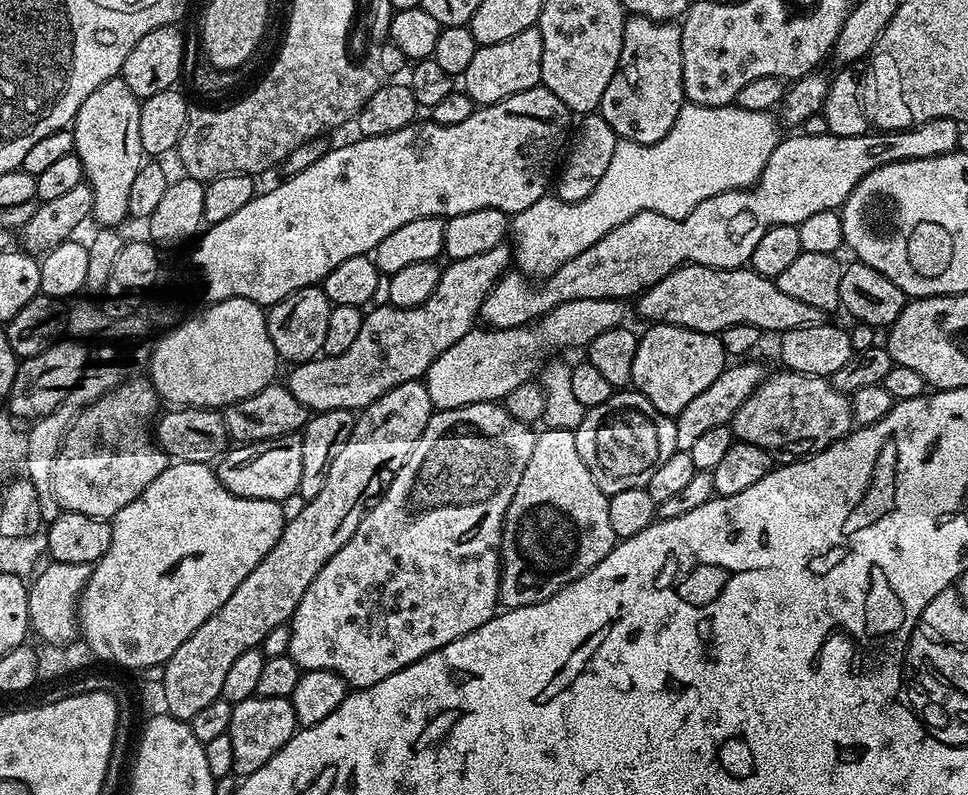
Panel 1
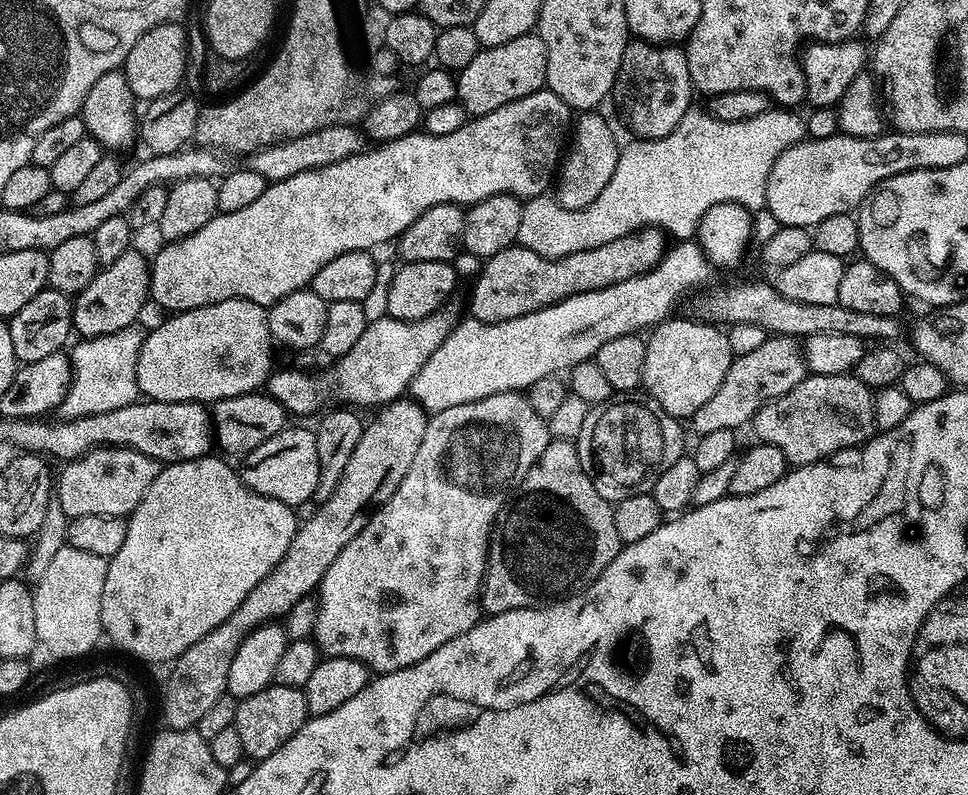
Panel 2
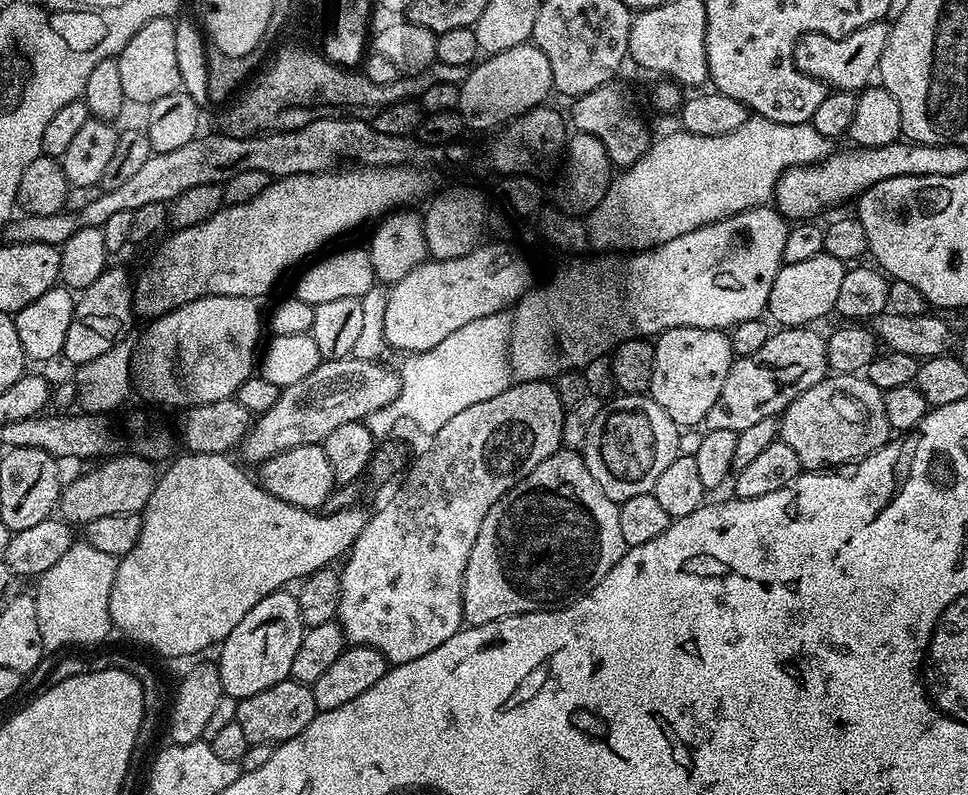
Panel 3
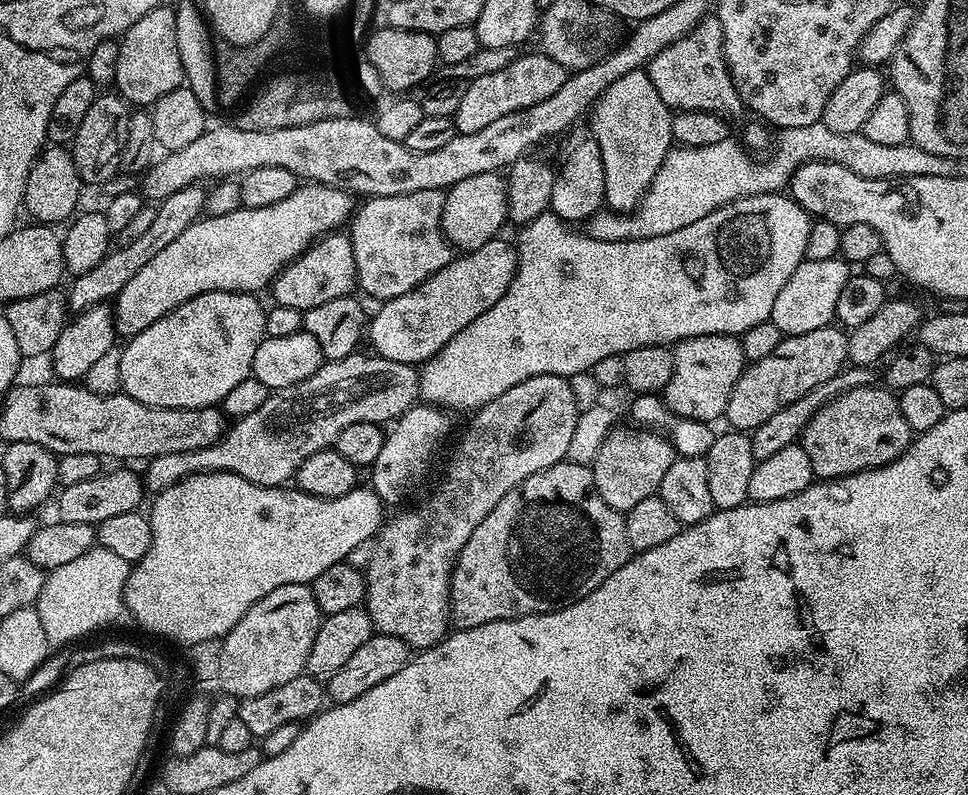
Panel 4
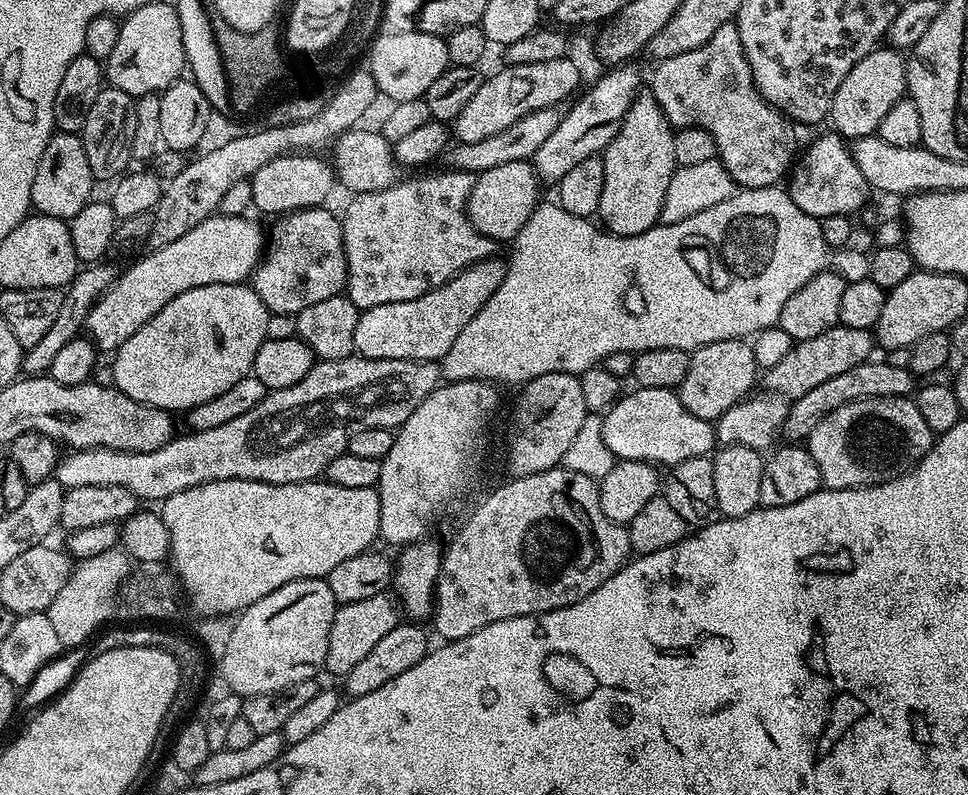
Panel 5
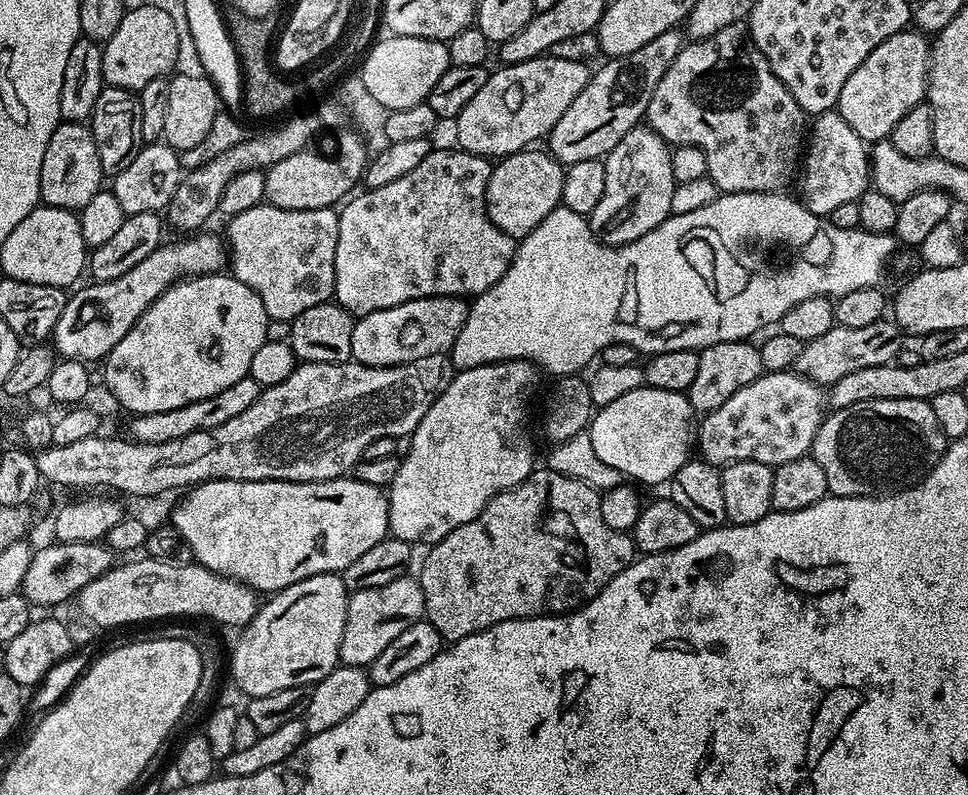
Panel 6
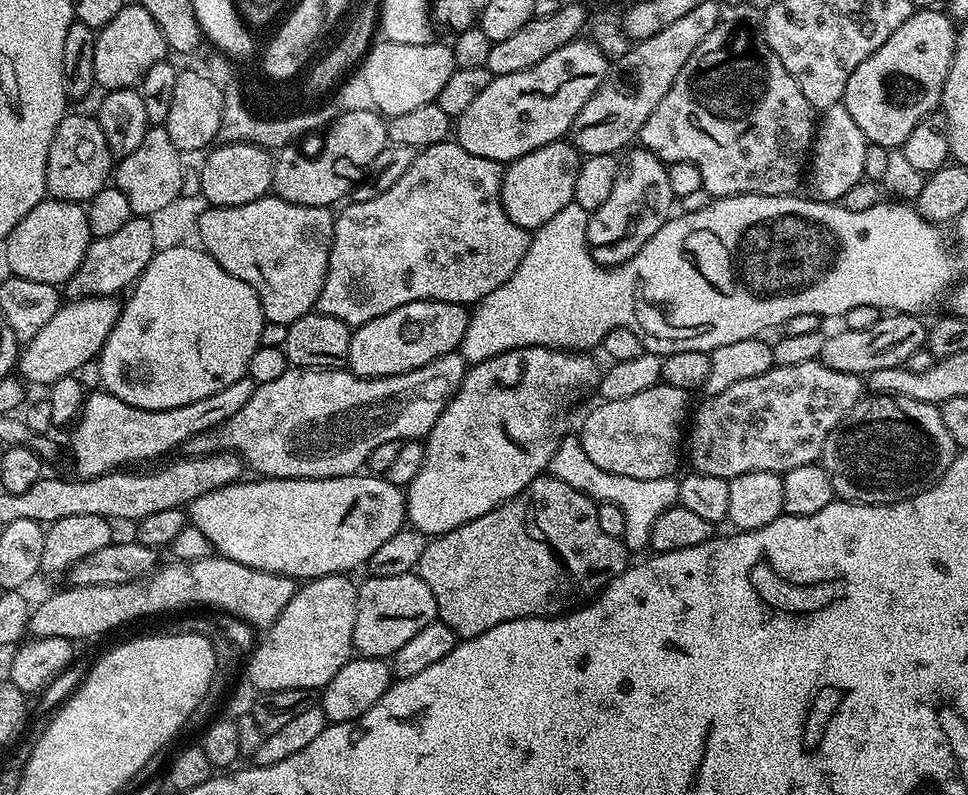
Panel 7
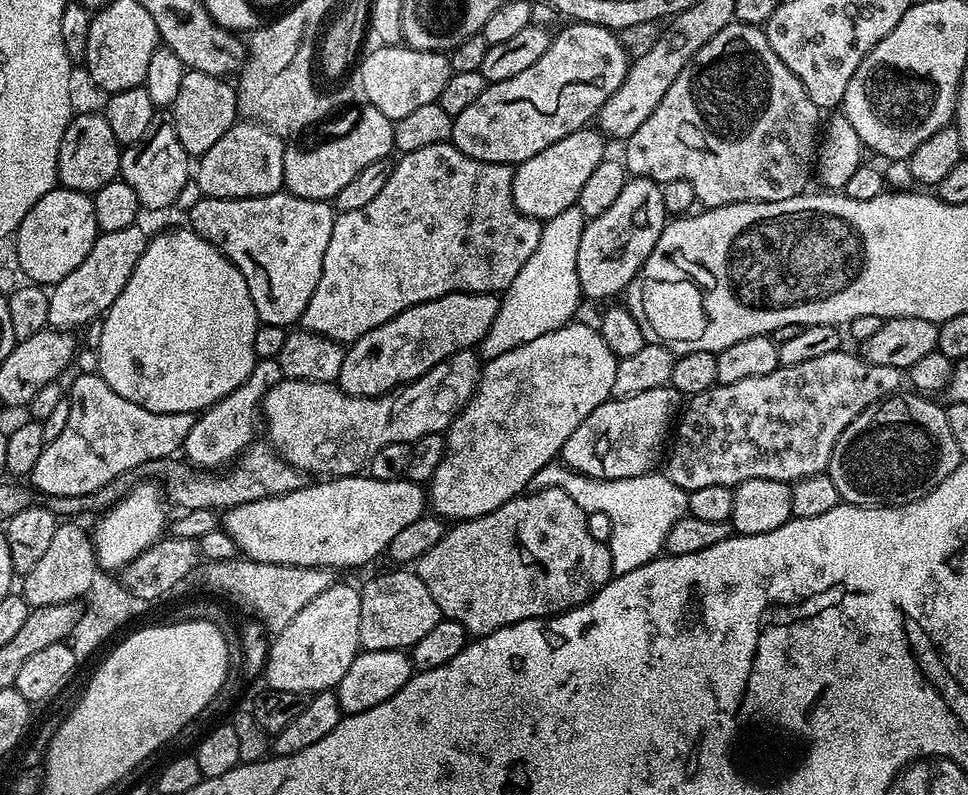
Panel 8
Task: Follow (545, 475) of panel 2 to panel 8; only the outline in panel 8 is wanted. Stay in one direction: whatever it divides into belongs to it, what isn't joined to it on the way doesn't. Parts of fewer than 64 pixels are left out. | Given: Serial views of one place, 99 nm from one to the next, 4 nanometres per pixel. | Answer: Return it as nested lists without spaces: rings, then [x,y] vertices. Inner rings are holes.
[[[547,488],[541,492],[521,494],[514,497],[510,502],[498,506],[498,510],[494,510],[490,514],[482,514],[473,520],[462,520],[453,523],[445,531],[442,542],[437,542],[433,548],[426,550],[426,554],[422,554],[422,558],[414,561],[414,571],[416,575],[422,578],[422,582],[426,582],[426,590],[430,590],[430,595],[433,596],[434,602],[438,602],[441,617],[445,620],[458,622],[468,631],[469,637],[472,638],[485,636],[496,628],[510,626],[514,622],[534,620],[545,616],[558,616],[562,612],[569,612],[571,608],[576,608],[580,604],[586,603],[596,593],[602,591],[614,575],[612,571],[612,555],[608,545],[598,542],[598,538],[593,538],[590,535],[588,513],[582,510],[582,506],[578,506],[578,502],[574,502],[574,498],[570,498],[570,494],[566,494],[566,490],[558,490],[557,488]]]

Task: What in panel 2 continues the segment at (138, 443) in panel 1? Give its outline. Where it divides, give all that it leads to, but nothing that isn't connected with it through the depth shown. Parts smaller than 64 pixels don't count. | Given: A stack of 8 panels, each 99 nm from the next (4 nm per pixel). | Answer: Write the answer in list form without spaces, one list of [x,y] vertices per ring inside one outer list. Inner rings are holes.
[[[96,448],[79,456],[77,460],[69,460],[58,472],[54,484],[54,496],[60,502],[66,516],[123,516],[132,515],[132,511],[142,502],[146,490],[150,490],[150,482],[158,478],[162,465],[159,460],[146,454],[136,452],[133,448]]]

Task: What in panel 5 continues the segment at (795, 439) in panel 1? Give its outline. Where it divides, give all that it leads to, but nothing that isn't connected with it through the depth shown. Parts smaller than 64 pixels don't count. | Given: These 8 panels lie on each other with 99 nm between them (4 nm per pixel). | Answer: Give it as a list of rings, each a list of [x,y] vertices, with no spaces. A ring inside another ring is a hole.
[[[891,396],[862,398],[838,406],[814,426],[806,447],[814,462],[818,462],[823,487],[865,488],[911,472],[933,443],[934,434],[922,419],[915,399]]]

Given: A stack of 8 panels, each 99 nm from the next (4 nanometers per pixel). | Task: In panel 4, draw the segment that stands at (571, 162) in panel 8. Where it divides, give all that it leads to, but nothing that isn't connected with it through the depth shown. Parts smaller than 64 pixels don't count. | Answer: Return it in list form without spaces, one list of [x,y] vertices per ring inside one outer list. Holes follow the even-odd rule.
[[[501,173],[474,174],[474,178],[465,178],[447,189],[442,206],[442,230],[453,249],[461,253],[478,250],[478,246],[497,239],[508,223],[508,186]]]

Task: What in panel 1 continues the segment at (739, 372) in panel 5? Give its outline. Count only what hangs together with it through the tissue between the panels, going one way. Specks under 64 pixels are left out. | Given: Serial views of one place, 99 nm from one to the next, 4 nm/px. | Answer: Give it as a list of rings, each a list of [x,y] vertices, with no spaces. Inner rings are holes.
[[[652,324],[645,328],[648,329],[641,331],[636,341],[631,387],[643,394],[659,412],[675,418],[724,372],[726,353],[719,335],[710,332],[673,324]]]

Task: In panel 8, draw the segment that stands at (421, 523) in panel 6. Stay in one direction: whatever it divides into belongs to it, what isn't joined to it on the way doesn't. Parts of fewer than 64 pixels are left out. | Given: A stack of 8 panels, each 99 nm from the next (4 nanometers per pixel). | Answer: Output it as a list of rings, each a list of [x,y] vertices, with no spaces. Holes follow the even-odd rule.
[[[576,323],[563,324],[550,334],[542,334],[542,338],[534,338],[534,342],[514,346],[514,350],[498,354],[498,358],[481,367],[476,393],[448,427],[444,457],[426,488],[435,515],[448,522],[473,520],[498,510],[498,506],[521,495],[530,478],[563,453],[566,438],[570,438],[570,434],[574,434],[574,430],[578,430],[578,426],[582,426],[582,422],[612,396],[618,358],[614,350],[602,342],[599,330],[593,325],[591,328],[588,324]]]

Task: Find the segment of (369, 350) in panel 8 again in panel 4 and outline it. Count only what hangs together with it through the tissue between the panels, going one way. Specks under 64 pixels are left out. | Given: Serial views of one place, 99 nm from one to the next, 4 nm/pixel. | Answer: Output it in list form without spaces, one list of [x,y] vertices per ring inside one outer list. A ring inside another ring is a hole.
[[[504,239],[491,240],[486,242],[486,246],[478,246],[478,250],[457,255],[449,264],[442,266],[438,274],[426,278],[426,282],[422,282],[414,290],[393,300],[383,301],[377,307],[380,309],[377,310],[376,317],[373,320],[371,317],[366,328],[367,343],[368,340],[372,343],[371,351],[390,362],[420,366],[431,356],[438,354],[438,350],[442,350],[442,346],[446,346],[446,342],[450,342],[450,338],[454,338],[458,330],[466,330],[466,326],[470,326],[474,318],[486,314],[486,310],[490,310],[490,306],[494,306],[494,302],[498,302],[502,294],[506,294],[510,282],[516,277],[518,248],[515,243],[511,244]]]

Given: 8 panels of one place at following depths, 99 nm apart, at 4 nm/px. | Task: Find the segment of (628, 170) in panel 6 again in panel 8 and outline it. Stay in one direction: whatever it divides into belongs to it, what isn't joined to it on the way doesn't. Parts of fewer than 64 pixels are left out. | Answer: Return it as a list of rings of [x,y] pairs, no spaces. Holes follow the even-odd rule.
[[[631,177],[625,181],[614,205],[585,223],[576,265],[580,291],[587,299],[600,300],[623,293],[645,264],[668,221],[661,190],[662,186],[655,180]]]

